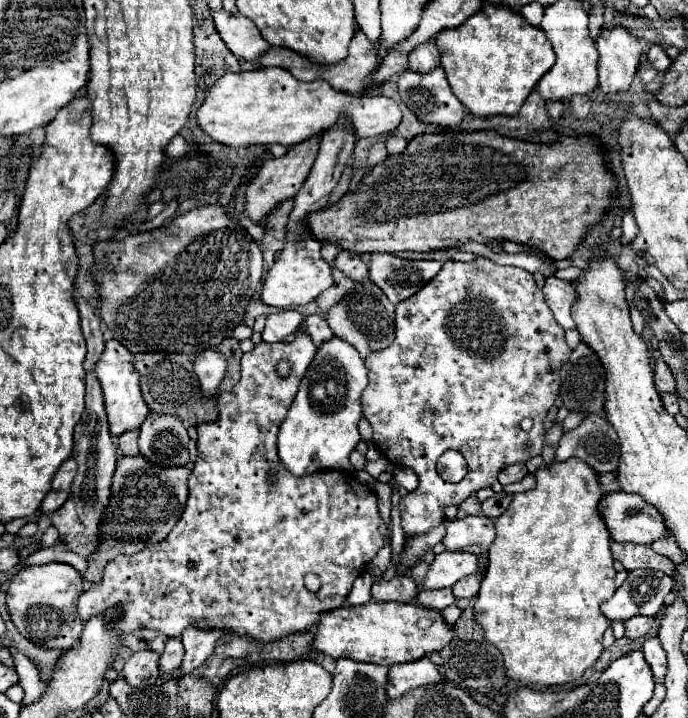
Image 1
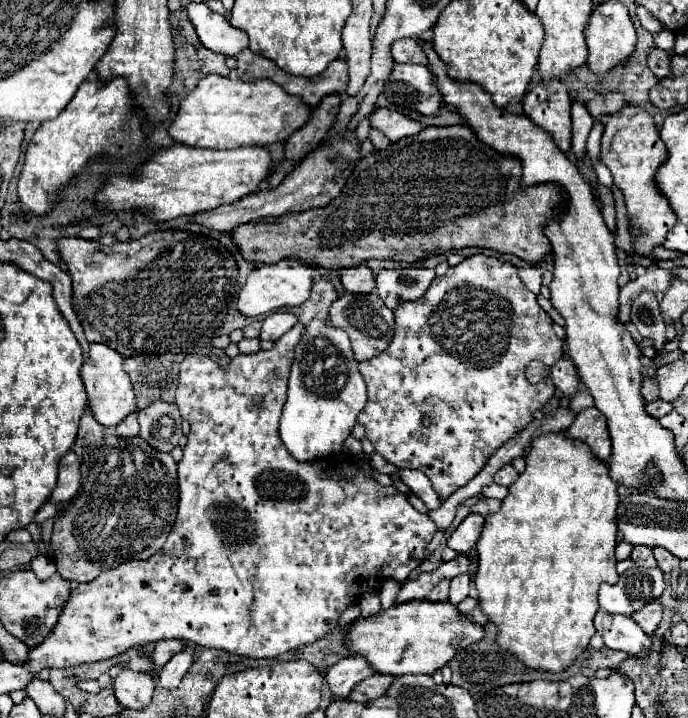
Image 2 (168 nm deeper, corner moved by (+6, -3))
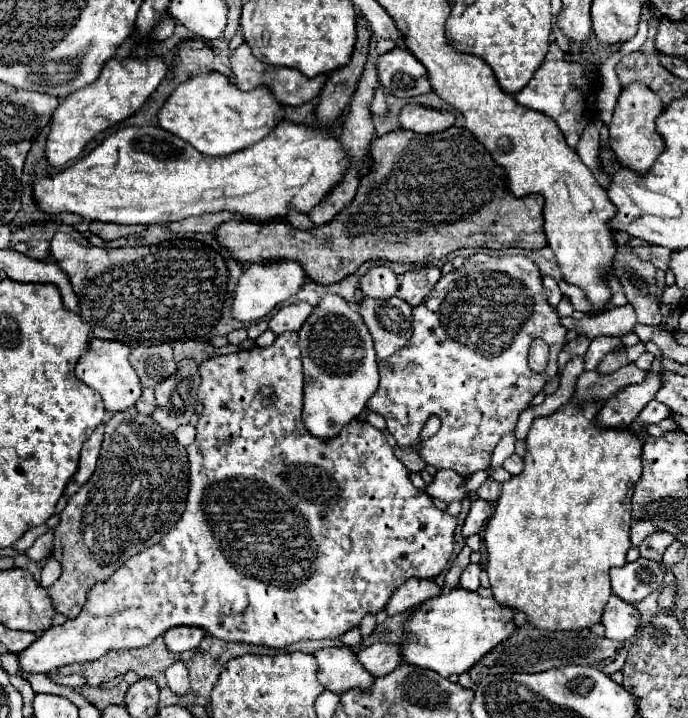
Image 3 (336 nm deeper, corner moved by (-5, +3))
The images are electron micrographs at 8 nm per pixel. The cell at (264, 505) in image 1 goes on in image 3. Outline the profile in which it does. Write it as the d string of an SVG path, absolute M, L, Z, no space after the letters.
M282 333L270 347L252 347L246 351L238 351L234 355L218 355L200 363L200 387L198 387L198 401L204 405L196 425L196 439L186 449L189 464L189 489L186 511L182 519L174 525L174 529L164 535L160 545L130 557L108 581L96 583L90 587L86 605L82 613L74 619L66 619L64 625L50 627L40 639L36 639L28 649L18 655L18 665L22 675L34 673L54 673L56 669L72 663L88 663L100 659L108 651L122 651L122 649L138 649L142 645L150 645L156 637L164 635L170 627L178 625L194 625L204 629L208 635L222 639L222 641L240 641L250 645L264 645L272 649L284 649L292 643L306 641L306 639L334 639L344 635L350 627L360 625L366 613L378 613L384 609L392 593L412 577L432 579L436 577L452 557L454 549L454 529L456 519L450 517L446 511L440 511L432 505L432 497L426 491L416 489L408 475L410 471L394 457L392 447L388 447L386 437L382 431L370 427L368 423L352 421L342 433L330 441L320 441L312 437L300 419L302 413L302 363L300 363L300 347L298 347L298 333Z

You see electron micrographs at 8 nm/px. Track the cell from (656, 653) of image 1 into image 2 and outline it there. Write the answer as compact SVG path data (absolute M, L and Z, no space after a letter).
M599 609L595 615L595 629L603 635L609 649L625 651L641 659L649 653L649 637L629 615L613 615Z

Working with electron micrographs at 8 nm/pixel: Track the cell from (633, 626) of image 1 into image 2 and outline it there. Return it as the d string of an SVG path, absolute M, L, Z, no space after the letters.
M657 601L657 603L649 603L649 607L641 607L641 611L635 611L631 617L637 621L637 625L647 635L651 635L651 633L655 633L657 625L661 621L661 613L663 613L663 609L661 609L661 603Z

